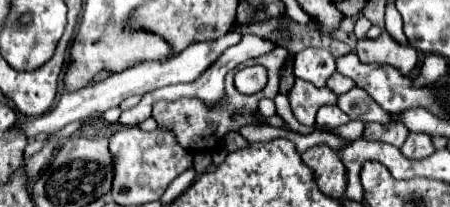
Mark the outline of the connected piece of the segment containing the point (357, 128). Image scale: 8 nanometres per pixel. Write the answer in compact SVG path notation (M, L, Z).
M354 120L349 123L340 126L338 128L334 128L331 133L337 135L344 141L355 141L362 138L364 131L364 122Z

